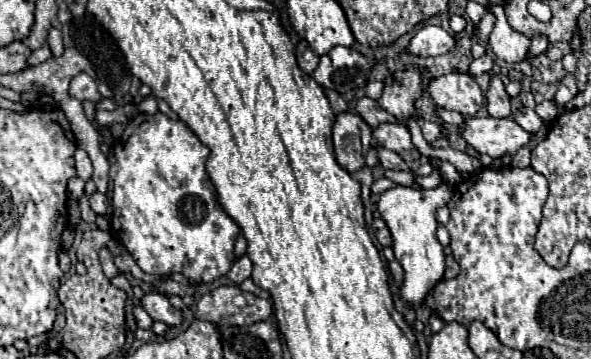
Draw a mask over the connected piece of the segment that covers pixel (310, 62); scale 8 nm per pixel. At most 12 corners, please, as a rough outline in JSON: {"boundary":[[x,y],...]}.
{"boundary":[[305,40],[297,44],[297,62],[313,74],[319,56],[311,52]]}

